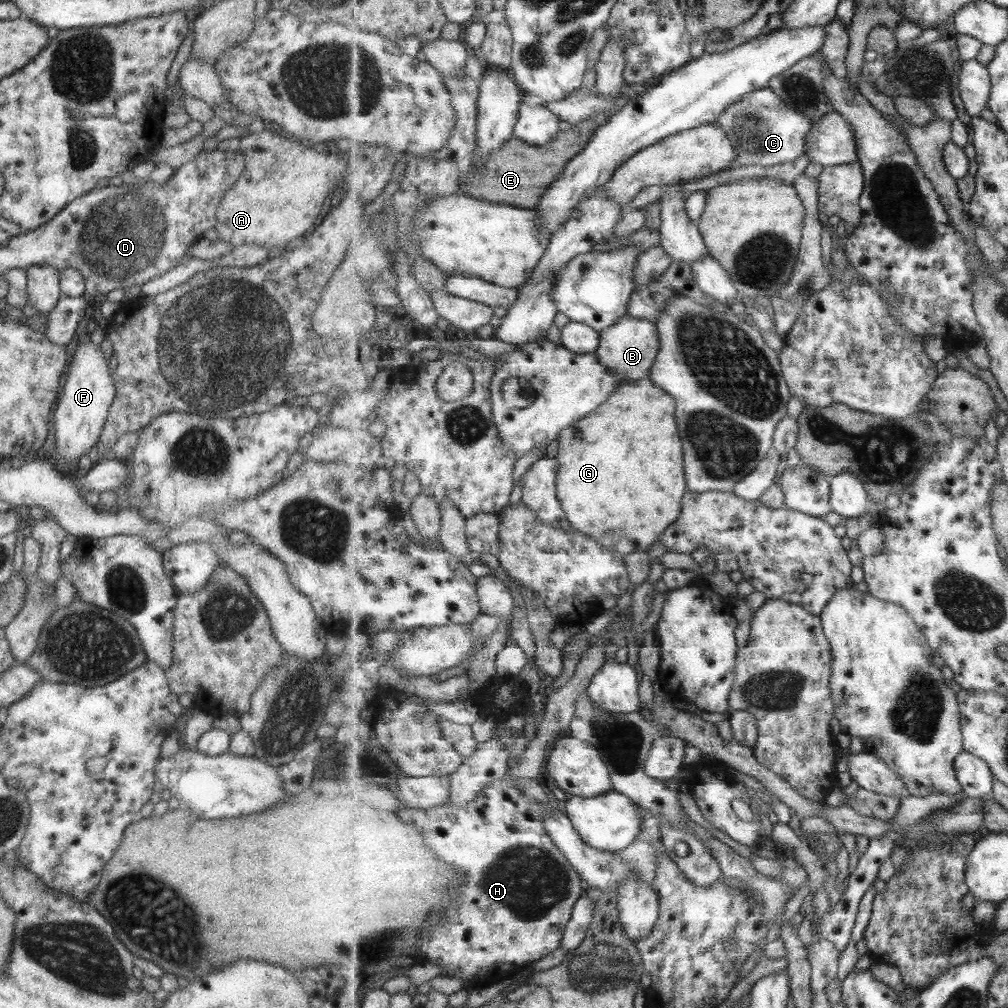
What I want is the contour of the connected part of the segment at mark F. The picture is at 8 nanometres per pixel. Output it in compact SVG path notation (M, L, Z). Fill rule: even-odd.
M84 341L76 345L65 383L61 388L61 396L55 400L57 408L53 412L53 428L55 438L55 457L60 466L75 471L78 458L87 455L101 434L109 405L114 394L115 385L112 375L109 374L108 359L105 358L99 347L91 341Z

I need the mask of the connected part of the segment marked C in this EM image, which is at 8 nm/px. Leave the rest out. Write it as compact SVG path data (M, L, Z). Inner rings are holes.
M770 87L746 94L716 120L733 142L739 155L735 166L771 166L794 163L806 152L807 137L813 120L787 106Z

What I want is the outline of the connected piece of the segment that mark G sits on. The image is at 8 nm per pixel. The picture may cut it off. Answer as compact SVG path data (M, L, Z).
M641 379L634 382L625 382L619 385L611 396L599 408L593 410L585 418L573 421L569 428L564 428L558 434L558 453L556 454L558 468L557 490L558 496L563 505L565 513L571 527L579 530L582 535L589 535L597 539L601 546L607 550L615 550L625 556L637 552L646 552L657 542L665 531L679 520L683 511L683 498L689 492L688 483L686 482L686 470L683 466L683 444L677 432L677 422L675 422L675 398L669 396L665 390L657 388L655 383L650 379Z

